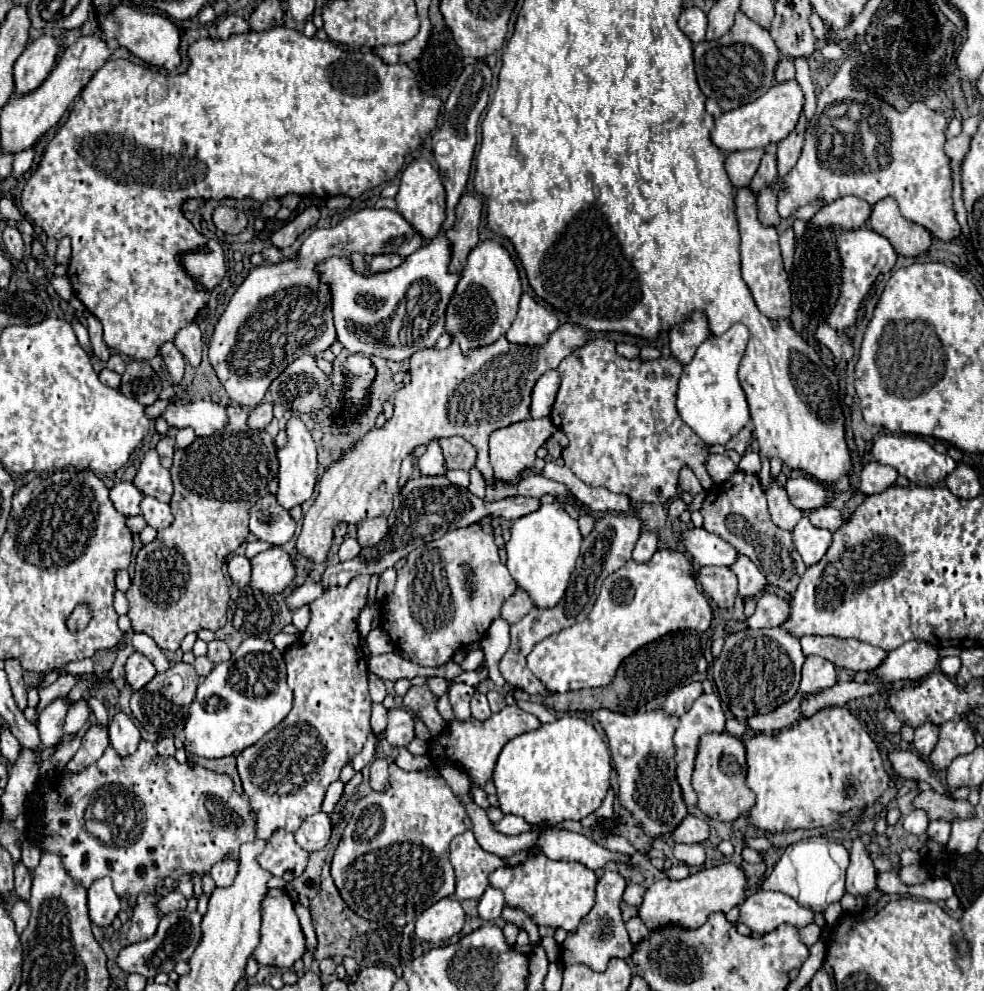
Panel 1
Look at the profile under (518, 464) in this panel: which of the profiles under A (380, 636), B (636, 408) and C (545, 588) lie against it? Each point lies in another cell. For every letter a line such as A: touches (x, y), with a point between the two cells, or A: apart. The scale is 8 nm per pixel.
A: apart
B: touches (552, 423)
C: apart

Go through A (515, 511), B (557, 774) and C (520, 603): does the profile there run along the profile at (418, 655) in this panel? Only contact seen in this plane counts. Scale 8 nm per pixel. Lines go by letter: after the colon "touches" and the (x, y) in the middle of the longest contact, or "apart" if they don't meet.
A: touches (441, 536)
B: apart
C: touches (505, 599)

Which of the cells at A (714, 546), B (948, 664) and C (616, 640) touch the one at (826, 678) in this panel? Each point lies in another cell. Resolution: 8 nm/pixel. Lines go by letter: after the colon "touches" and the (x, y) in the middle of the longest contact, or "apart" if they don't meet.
A: apart
B: apart
C: apart

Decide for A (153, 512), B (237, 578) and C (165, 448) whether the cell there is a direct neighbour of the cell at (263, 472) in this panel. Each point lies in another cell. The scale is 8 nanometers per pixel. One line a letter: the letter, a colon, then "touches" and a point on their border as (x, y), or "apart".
A: touches (173, 518)
B: touches (225, 569)
C: touches (172, 459)

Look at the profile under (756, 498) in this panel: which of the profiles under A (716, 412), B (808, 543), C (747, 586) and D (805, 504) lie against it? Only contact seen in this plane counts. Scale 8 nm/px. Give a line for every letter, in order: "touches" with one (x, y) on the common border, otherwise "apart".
A: apart
B: touches (797, 551)
C: touches (756, 566)
D: apart

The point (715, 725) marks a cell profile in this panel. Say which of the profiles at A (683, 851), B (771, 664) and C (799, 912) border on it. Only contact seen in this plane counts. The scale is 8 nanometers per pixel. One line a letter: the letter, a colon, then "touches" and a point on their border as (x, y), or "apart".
A: apart
B: touches (723, 705)
C: apart

